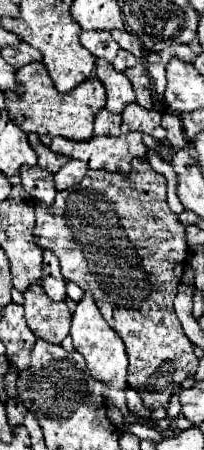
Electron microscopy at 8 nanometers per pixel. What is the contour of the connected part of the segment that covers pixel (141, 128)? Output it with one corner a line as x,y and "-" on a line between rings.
129,104
123,112
121,132
143,132
151,134
157,140
165,140
165,130
161,128
161,114
157,110
145,110
139,104

